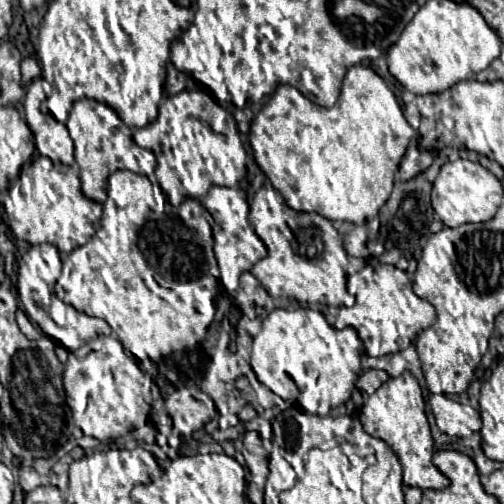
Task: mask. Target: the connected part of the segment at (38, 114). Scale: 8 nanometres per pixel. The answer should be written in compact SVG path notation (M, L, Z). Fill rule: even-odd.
M34 79L24 97L26 123L30 125L36 141L36 149L40 155L46 156L54 164L74 163L74 141L68 135L64 123L58 122L51 114L42 113L40 105L46 99L42 89L42 79Z

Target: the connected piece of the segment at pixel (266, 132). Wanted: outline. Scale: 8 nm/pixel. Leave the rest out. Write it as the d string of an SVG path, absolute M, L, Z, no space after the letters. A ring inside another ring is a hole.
M356 65L356 67L350 67L346 77L344 77L344 85L341 88L341 94L338 98L338 103L332 107L332 109L326 109L326 107L320 107L320 105L314 105L312 101L308 101L296 87L290 87L290 85L278 85L276 89L276 99L272 95L272 99L260 109L260 119L256 115L255 119L251 123L250 127L250 145L252 145L252 151L256 163L260 165L260 169L266 173L266 177L272 181L272 185L284 195L284 199L287 205L295 211L316 211L320 213L322 217L330 219L330 221L350 221L350 223L356 223L356 225L362 225L366 221L370 221L370 217L374 219L378 215L378 209L386 203L386 199L390 197L390 191L392 191L392 183L394 183L394 173L398 171L398 165L406 153L406 147L410 143L410 137L414 135L414 129L408 125L408 121L404 119L402 115L402 109L394 97L394 93L388 89L388 85L370 69L370 67L362 67L362 65Z

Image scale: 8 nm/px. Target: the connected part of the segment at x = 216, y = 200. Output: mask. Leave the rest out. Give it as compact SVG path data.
M210 187L208 195L202 197L202 205L214 219L212 234L214 239L214 254L220 270L220 281L228 293L238 289L238 277L244 271L250 271L256 261L266 257L266 245L254 233L248 221L249 205L246 193L239 188Z

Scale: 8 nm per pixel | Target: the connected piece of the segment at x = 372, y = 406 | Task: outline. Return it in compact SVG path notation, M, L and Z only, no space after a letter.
M404 371L402 375L388 379L366 399L359 419L369 435L384 439L394 449L404 467L404 485L420 489L446 489L450 481L432 463L434 439L426 419L425 404L416 377L410 371Z

